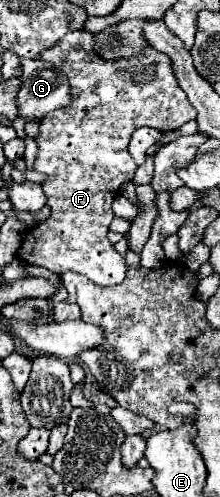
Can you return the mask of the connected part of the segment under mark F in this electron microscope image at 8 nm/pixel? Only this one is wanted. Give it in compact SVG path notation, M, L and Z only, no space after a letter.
M87 29L69 31L69 35L65 35L53 47L41 53L41 61L49 61L57 65L69 77L73 103L65 109L53 111L39 123L39 139L37 139L39 155L35 159L33 169L49 177L41 185L47 195L47 205L51 207L51 217L41 225L25 229L23 243L17 255L29 265L41 265L55 273L73 269L89 277L97 285L117 285L125 279L127 265L125 259L115 251L113 243L107 239L107 231L109 231L109 223L113 221L111 203L121 193L119 185L131 181L137 169L133 157L127 151L129 137L137 127L173 131L183 123L195 119L197 111L193 111L193 105L189 103L189 99L185 99L181 87L177 87L169 57L153 49L151 43L145 45L145 55L137 55L137 59L117 59L117 63L113 63L101 59L99 55L93 55L93 39L95 33Z

